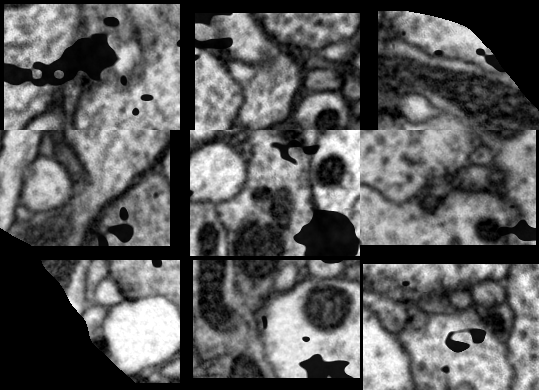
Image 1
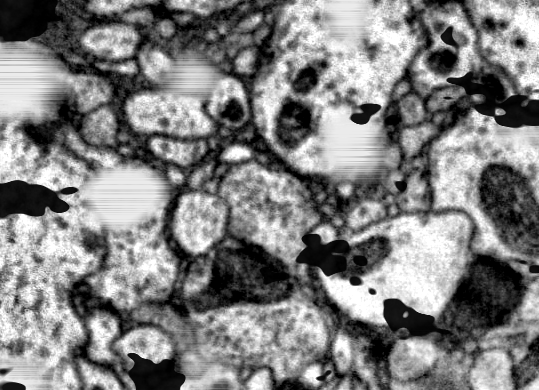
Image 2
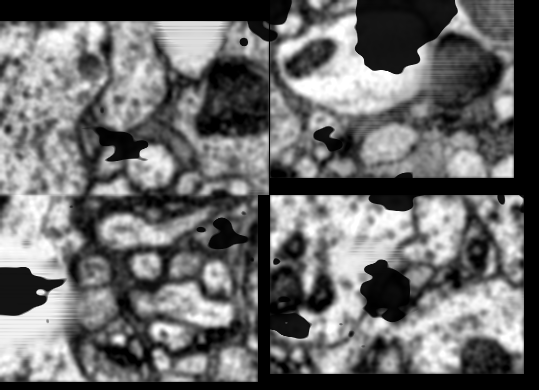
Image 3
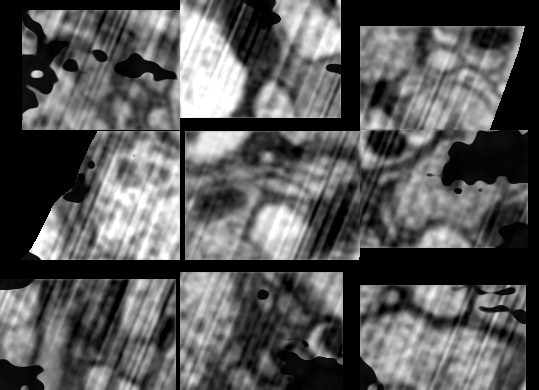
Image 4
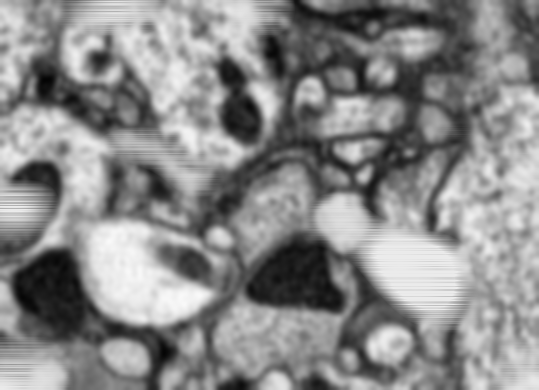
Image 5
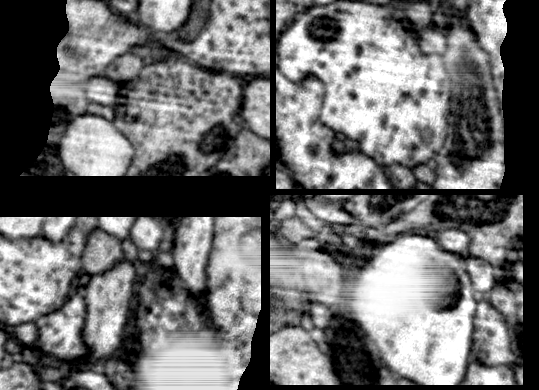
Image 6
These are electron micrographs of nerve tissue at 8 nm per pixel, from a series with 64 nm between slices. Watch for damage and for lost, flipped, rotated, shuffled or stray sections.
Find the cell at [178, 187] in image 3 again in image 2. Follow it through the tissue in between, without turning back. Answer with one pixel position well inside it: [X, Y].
[190, 364]

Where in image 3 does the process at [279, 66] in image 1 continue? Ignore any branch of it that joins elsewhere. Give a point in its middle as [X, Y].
[177, 337]

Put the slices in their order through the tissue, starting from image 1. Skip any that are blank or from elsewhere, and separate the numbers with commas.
1, 6, 4, 2, 5, 3

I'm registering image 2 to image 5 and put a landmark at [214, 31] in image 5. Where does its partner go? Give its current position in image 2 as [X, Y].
[324, 31]

